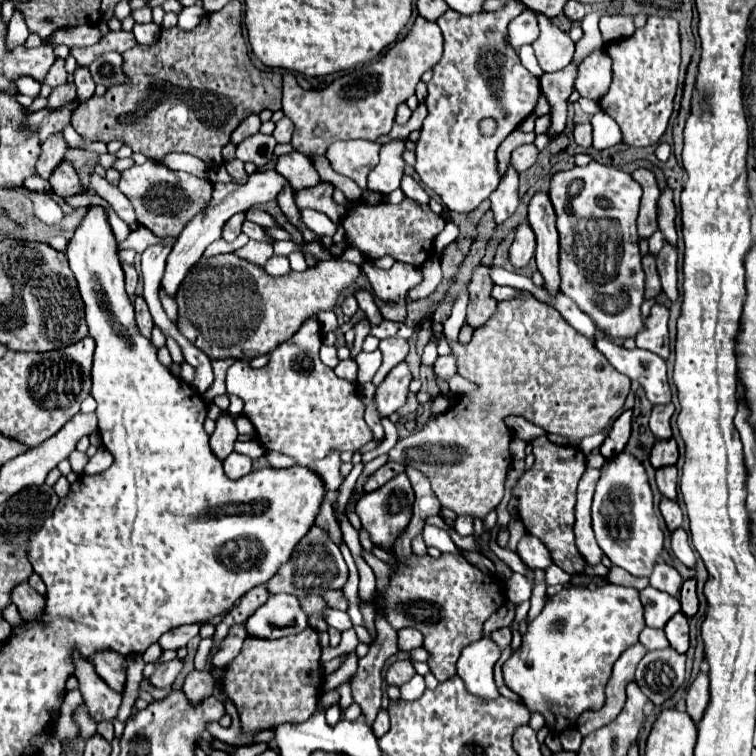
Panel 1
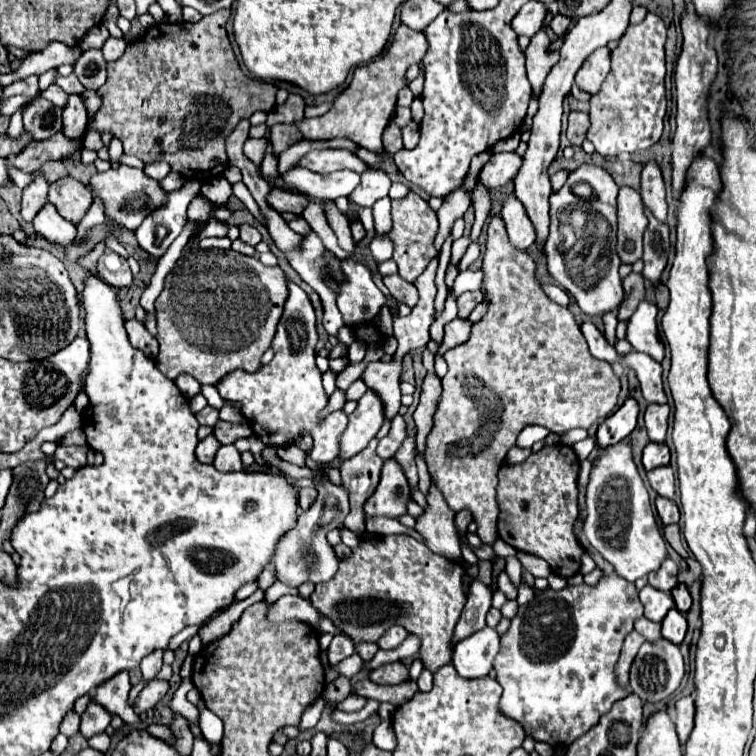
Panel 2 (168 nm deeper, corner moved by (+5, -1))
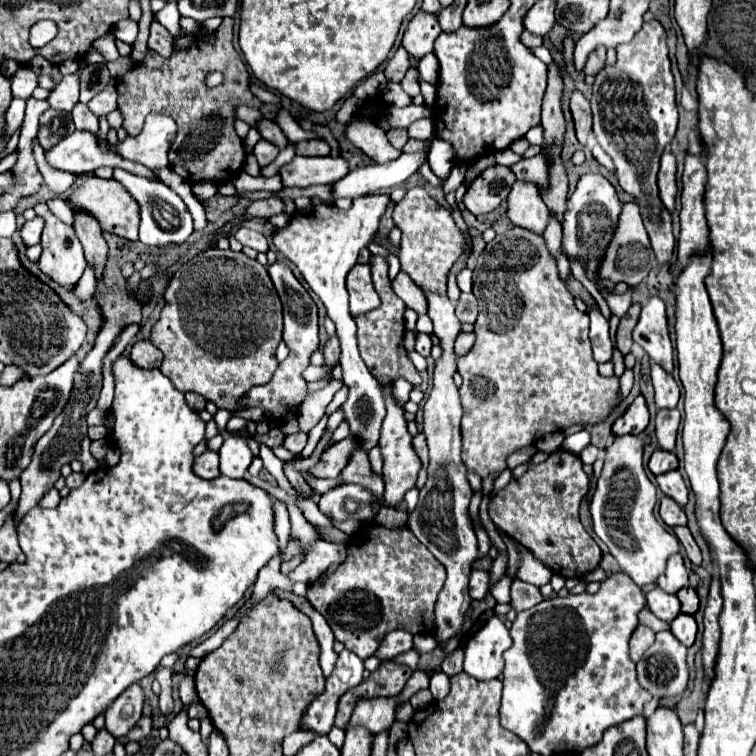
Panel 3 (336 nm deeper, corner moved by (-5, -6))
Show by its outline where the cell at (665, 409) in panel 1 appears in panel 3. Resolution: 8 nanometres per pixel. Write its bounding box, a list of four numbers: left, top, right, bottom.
[655,409,679,451]

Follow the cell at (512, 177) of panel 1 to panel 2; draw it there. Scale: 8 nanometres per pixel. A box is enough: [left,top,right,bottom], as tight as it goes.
[425,216,621,546]

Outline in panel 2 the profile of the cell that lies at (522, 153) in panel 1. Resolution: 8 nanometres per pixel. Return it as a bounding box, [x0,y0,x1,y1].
[479,152,521,190]

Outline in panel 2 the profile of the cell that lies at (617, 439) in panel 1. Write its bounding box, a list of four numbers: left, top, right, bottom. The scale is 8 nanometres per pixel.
[597,398,639,448]

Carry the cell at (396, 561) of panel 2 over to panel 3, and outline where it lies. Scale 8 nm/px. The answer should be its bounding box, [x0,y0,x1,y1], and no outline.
[307,523,445,659]

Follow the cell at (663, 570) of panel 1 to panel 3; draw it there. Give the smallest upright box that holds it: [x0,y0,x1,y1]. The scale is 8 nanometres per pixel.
[657,553,689,593]

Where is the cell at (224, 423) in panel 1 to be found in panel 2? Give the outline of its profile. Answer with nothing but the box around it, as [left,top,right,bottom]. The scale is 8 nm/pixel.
[195,434,219,464]

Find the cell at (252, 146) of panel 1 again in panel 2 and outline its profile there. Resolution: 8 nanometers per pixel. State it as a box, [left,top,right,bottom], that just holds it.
[245,138,267,164]

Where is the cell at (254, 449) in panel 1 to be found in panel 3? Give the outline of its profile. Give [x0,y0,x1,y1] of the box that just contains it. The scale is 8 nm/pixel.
[306,474,343,494]

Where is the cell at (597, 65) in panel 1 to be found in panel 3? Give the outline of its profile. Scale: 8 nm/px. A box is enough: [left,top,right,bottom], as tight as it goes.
[585,47,605,75]

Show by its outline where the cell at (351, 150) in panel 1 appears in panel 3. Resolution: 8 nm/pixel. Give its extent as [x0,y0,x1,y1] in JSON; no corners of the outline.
[279,157,349,187]

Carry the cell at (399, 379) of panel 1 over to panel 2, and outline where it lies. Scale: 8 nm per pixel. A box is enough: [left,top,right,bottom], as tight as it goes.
[341,390,383,460]

